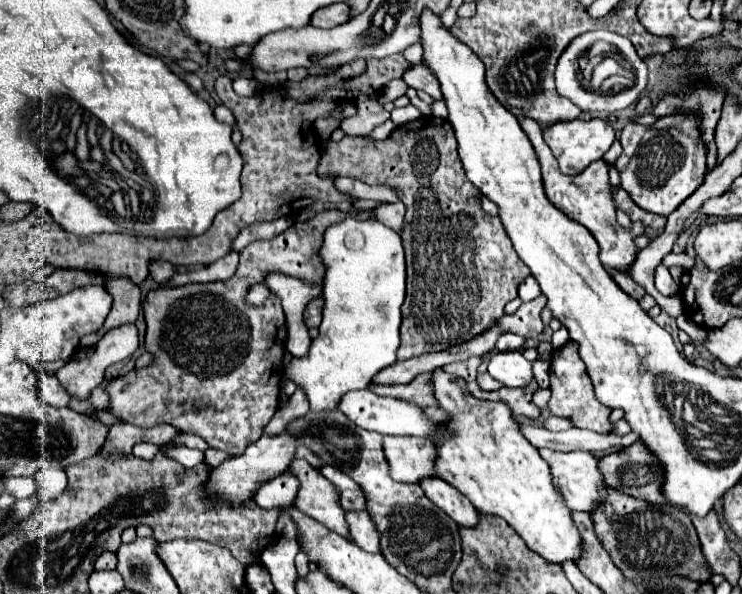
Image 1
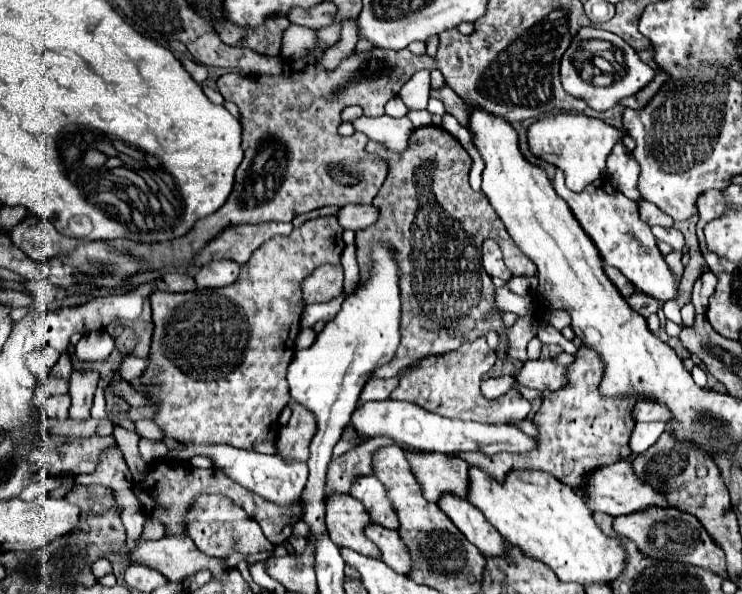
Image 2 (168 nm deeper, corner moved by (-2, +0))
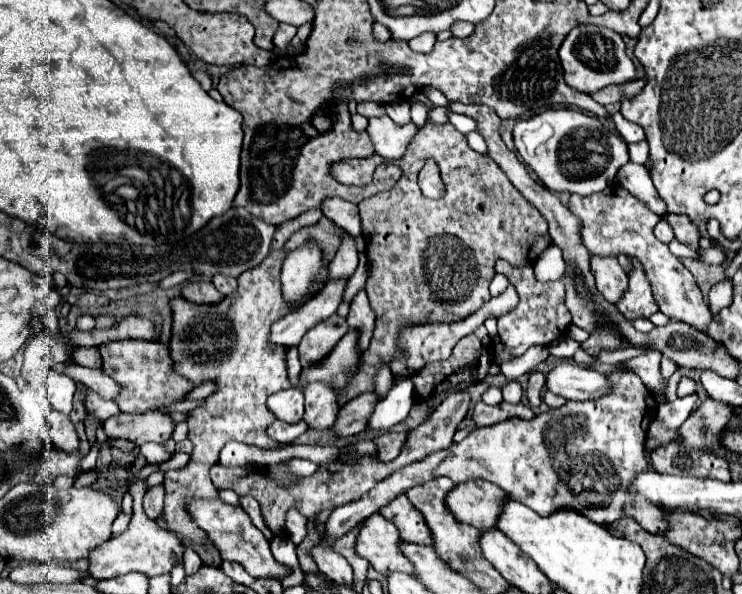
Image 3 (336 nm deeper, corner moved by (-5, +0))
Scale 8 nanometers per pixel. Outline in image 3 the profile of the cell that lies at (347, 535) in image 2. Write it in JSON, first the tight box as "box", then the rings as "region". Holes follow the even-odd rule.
{"box":[356,513,414,577],"region":[[[380,513],[368,517],[356,541],[356,553],[370,561],[370,565],[384,577],[392,571],[414,575],[414,565],[408,563],[408,557],[400,553],[400,531],[396,525],[386,521]]]}

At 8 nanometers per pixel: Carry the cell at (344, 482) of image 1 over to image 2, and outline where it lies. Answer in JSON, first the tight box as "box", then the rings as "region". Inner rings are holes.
{"box":[351,475,397,529],"region":[[[369,475],[369,477],[357,477],[357,481],[353,481],[351,485],[351,495],[357,497],[373,523],[389,527],[389,529],[397,529],[397,515],[385,495],[385,487],[379,483],[377,477]]]}

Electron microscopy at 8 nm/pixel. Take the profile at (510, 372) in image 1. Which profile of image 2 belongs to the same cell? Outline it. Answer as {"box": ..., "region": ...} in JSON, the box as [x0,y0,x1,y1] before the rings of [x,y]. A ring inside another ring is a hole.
{"box":[515,359,565,391],"region":[[[537,359],[537,361],[525,361],[515,371],[515,381],[539,391],[557,391],[565,385],[565,367],[559,367],[551,363],[549,359]]]}

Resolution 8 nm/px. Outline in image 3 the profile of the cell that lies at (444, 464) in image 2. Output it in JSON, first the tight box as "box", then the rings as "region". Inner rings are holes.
{"box":[446,481,508,531],"region":[[[466,481],[448,493],[446,505],[458,521],[488,531],[496,529],[498,517],[508,499],[508,493],[488,481]]]}

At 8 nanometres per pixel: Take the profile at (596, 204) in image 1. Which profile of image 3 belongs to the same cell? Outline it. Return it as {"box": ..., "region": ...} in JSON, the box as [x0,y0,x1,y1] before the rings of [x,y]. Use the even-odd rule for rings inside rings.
{"box":[568,185,712,333],"region":[[[612,185],[606,191],[600,191],[588,197],[570,195],[568,207],[582,221],[582,241],[592,255],[606,257],[606,255],[624,253],[624,255],[636,257],[644,265],[646,277],[652,285],[652,293],[660,311],[668,315],[670,319],[676,319],[700,329],[702,333],[708,331],[708,325],[712,321],[710,307],[706,305],[702,291],[696,279],[692,277],[692,273],[680,263],[678,257],[674,257],[668,251],[668,245],[656,241],[652,229],[660,221],[660,217],[652,213],[648,205],[644,205],[644,201],[632,197],[632,193],[628,193],[626,189]]]}

